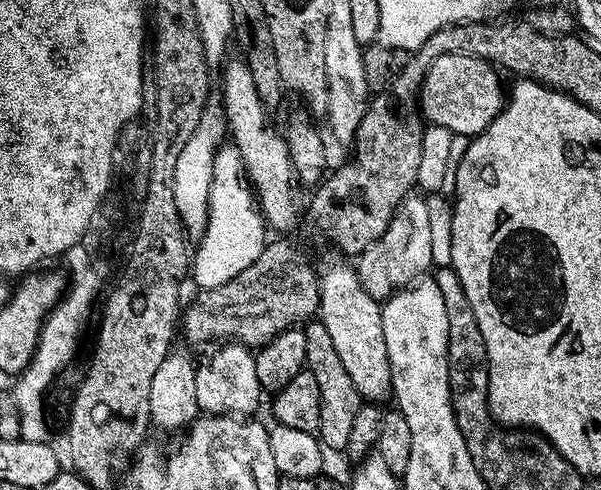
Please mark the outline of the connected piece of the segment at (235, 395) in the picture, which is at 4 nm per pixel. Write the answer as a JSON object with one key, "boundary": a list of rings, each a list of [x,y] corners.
{"boundary":[[[222,343],[201,362],[197,362],[196,399],[198,408],[206,415],[250,415],[264,397],[260,379],[256,379],[254,353],[247,346],[237,343]]]}

